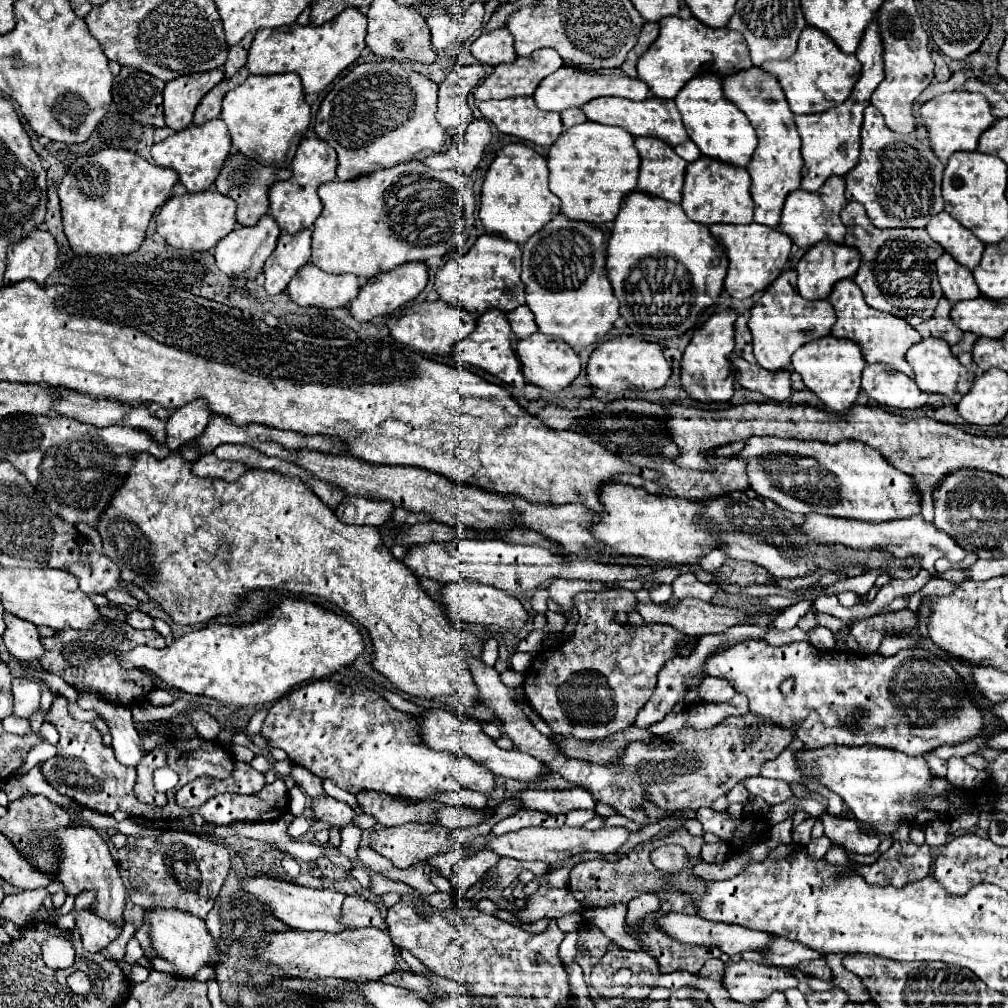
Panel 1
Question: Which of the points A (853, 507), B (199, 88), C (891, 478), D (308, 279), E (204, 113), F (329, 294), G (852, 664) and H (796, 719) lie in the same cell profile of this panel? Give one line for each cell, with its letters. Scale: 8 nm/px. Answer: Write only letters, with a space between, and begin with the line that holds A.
A C
B
D F
E
G H

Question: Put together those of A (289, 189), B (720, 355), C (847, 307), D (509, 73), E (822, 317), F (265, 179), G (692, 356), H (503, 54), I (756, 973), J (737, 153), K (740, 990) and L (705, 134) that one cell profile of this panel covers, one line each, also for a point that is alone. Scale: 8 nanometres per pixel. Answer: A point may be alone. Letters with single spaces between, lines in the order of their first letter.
A
B G
C
D
E
F
H
I K
J L

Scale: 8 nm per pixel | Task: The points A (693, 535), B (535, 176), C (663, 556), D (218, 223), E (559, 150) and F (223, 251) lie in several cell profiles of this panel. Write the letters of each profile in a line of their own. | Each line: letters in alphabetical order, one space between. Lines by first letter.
A C
B
D
E
F

